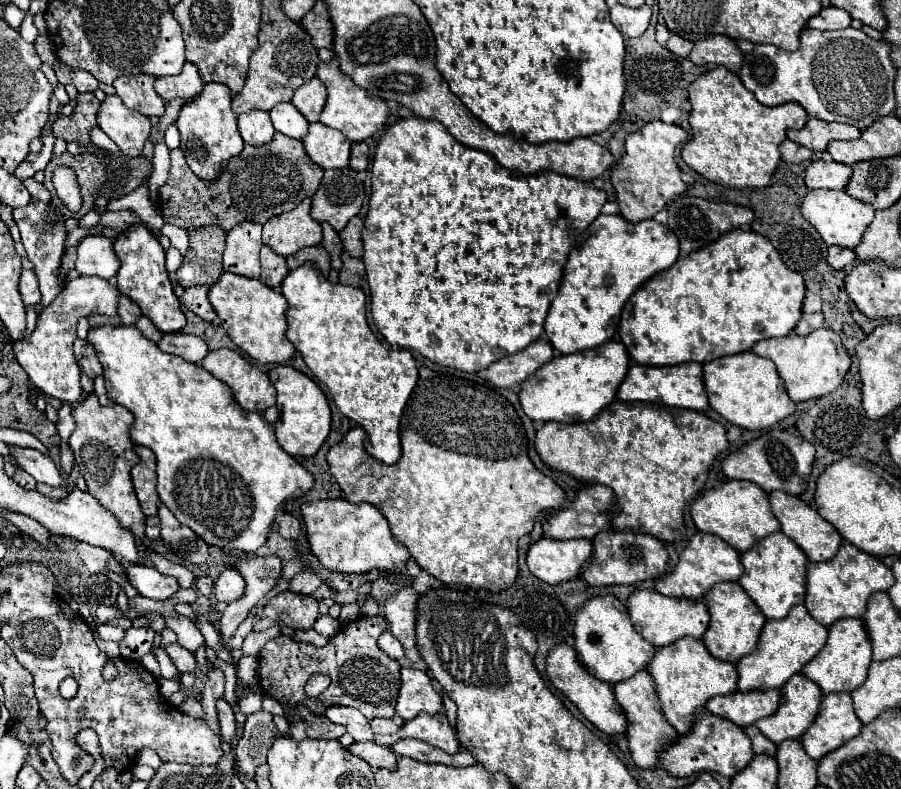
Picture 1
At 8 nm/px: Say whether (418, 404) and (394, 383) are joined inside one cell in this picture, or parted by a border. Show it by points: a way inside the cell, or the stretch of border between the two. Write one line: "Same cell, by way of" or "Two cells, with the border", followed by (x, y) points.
Two cells, with the border (401, 456), (401, 420), (405, 405), (407, 404), (407, 401), (410, 399), (413, 389), (416, 387), (418, 381), (418, 369)

